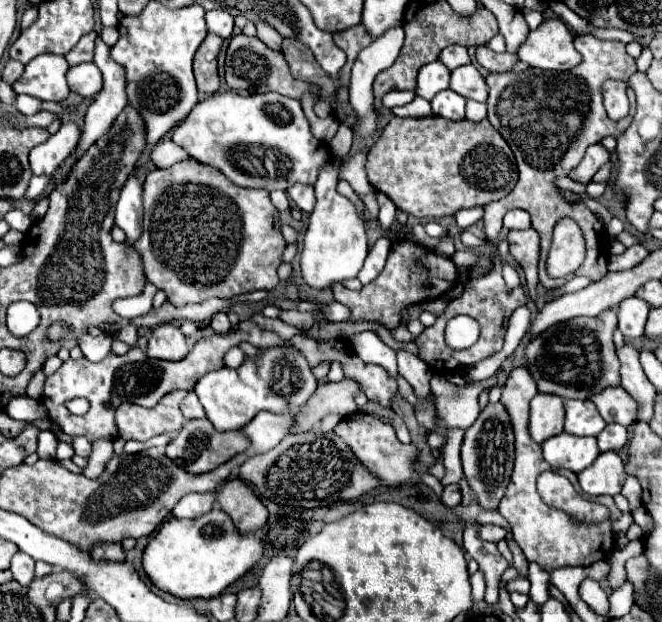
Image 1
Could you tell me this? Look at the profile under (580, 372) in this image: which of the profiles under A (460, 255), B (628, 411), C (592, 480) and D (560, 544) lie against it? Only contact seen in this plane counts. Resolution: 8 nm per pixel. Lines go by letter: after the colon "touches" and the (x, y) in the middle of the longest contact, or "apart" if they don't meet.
A: apart
B: touches (603, 390)
C: apart
D: touches (531, 377)

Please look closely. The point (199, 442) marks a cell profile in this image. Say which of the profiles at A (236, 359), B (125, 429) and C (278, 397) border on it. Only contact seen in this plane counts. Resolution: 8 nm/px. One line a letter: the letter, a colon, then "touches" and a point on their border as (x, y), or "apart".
A: apart
B: touches (179, 428)
C: touches (218, 430)

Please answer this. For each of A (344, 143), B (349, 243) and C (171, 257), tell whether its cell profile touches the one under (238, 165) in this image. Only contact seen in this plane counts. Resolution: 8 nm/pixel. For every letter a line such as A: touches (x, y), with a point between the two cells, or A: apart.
A: touches (331, 151)
B: touches (324, 165)
C: touches (227, 176)

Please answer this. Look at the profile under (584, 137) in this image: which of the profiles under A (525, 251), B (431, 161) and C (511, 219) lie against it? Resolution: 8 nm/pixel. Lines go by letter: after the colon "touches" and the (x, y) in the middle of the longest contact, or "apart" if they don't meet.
A: touches (538, 255)
B: touches (514, 158)
C: touches (517, 208)

